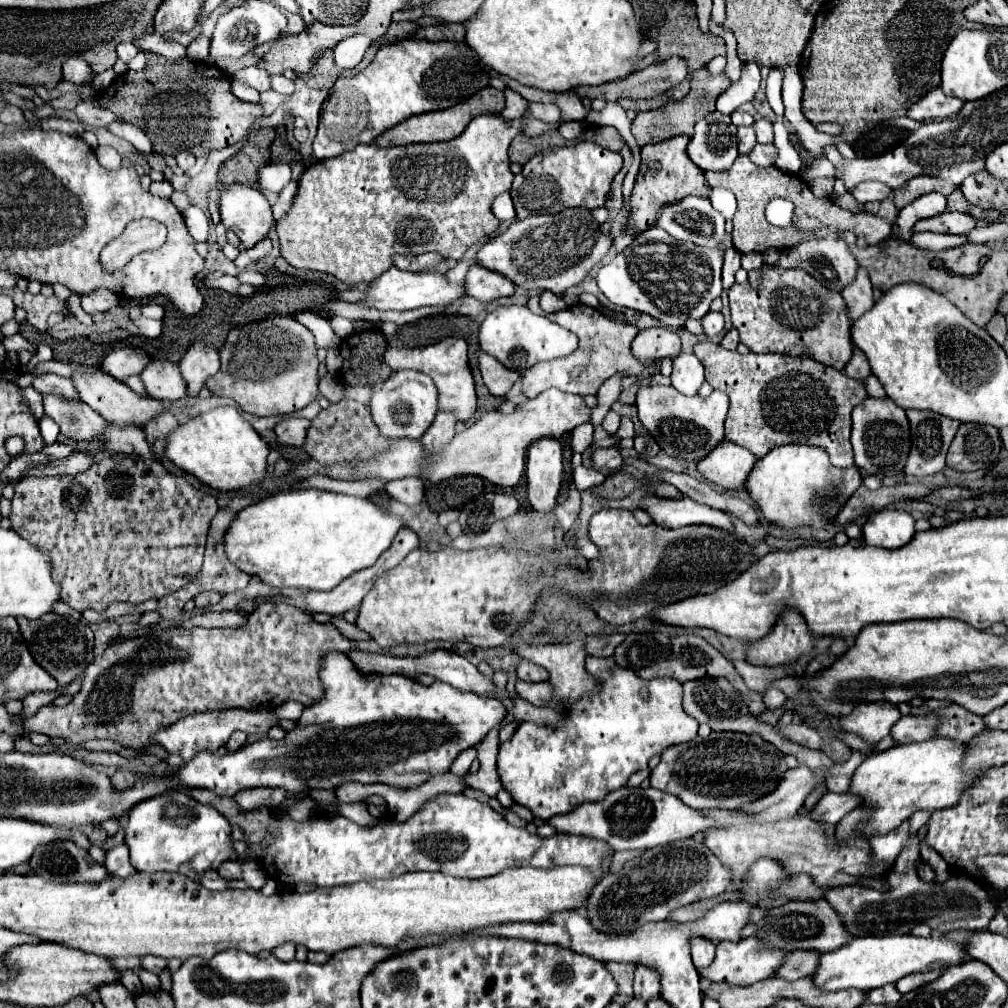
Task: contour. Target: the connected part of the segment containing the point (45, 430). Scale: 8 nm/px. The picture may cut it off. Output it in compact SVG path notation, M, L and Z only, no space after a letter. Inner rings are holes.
M44 416L44 418L40 420L40 432L42 432L42 438L44 438L44 444L46 444L46 446L48 446L48 444L54 444L56 438L58 438L58 434L60 434L58 426L52 424L52 420L50 420L48 416Z

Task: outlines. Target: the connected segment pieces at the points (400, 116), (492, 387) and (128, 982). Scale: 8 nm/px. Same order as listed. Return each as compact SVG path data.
M402 40L392 46L382 46L374 60L356 76L352 78L338 78L336 84L330 90L328 100L322 106L320 126L318 134L314 138L314 156L318 160L334 158L336 154L344 154L348 150L348 142L354 140L358 144L364 144L376 140L386 128L392 128L410 116L420 116L434 110L452 108L466 98L474 96L478 90L488 86L488 74L482 72L478 56L466 46L466 42L426 42L426 40Z
M484 350L478 352L478 366L480 366L480 372L482 372L486 388L494 396L506 396L508 390L518 380L518 372L508 370L504 364L496 362L496 358L486 354Z
M122 970L120 972L120 982L132 992L132 994L138 994L142 992L142 984L140 984L140 978L134 970Z

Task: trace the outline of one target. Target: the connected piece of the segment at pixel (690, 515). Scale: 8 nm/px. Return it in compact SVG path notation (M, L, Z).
M646 498L644 510L652 516L652 520L658 526L664 526L668 530L684 526L710 526L720 528L724 532L734 532L734 524L726 512L714 510L706 504L698 504L692 498L678 498L678 500Z

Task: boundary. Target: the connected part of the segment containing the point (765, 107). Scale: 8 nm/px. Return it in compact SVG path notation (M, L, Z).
M755 97L753 103L757 111L763 117L769 118L773 123L775 123L780 119L780 117L772 110L772 108L770 107L770 105L766 100L762 102L759 102L759 101L757 102Z

